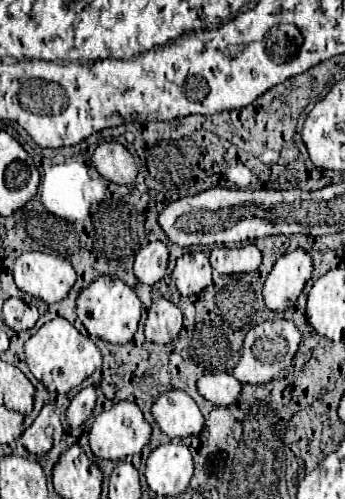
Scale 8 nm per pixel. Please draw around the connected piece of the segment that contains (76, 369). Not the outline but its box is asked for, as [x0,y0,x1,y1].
[24,317,102,393]

